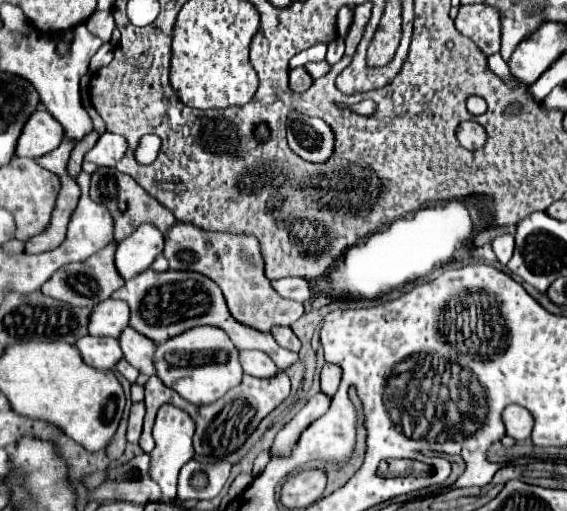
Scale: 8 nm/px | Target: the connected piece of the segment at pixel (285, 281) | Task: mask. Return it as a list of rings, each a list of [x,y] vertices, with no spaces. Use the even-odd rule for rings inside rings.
[[[280,278],[280,280],[272,280],[270,284],[282,298],[296,300],[296,302],[308,302],[312,298],[312,288],[310,288],[308,280],[302,280],[302,278]]]

